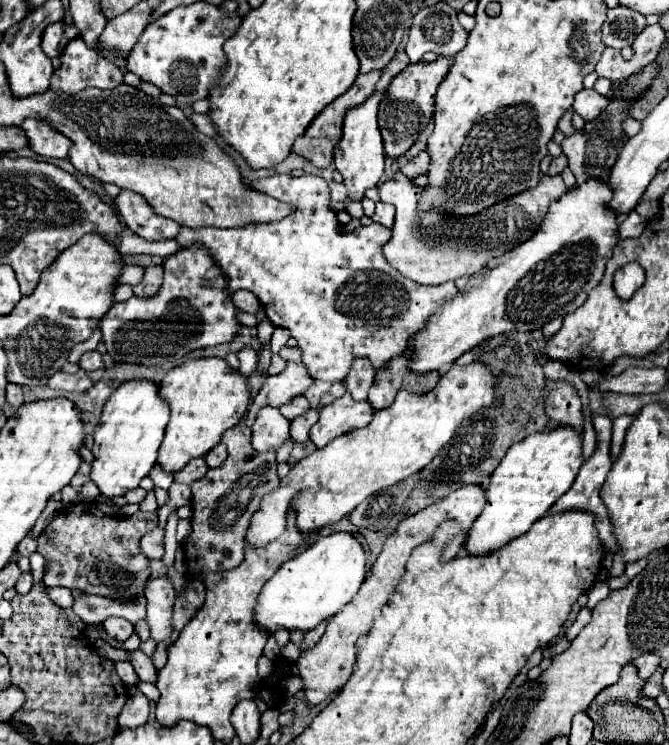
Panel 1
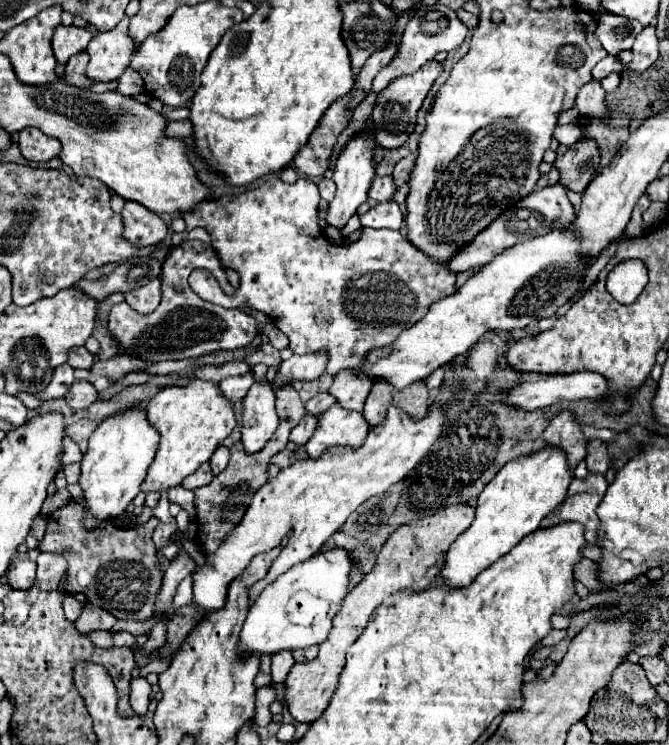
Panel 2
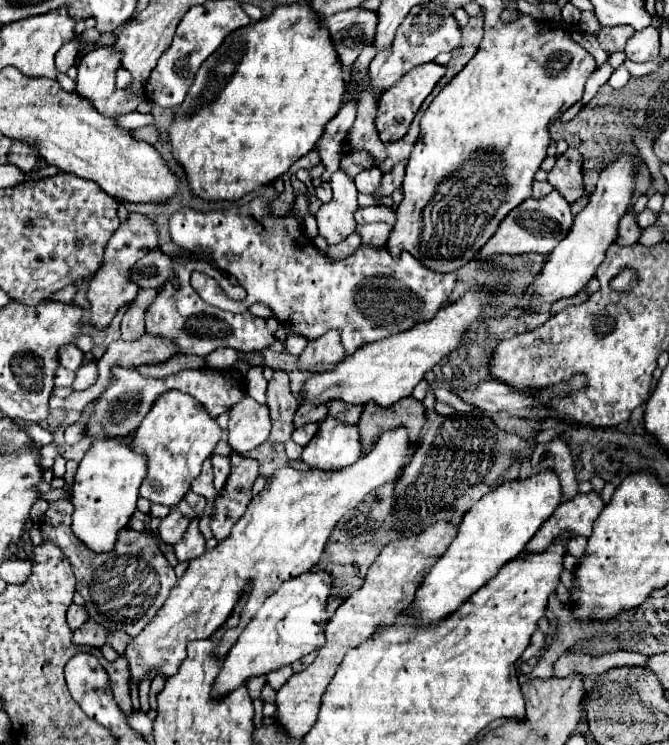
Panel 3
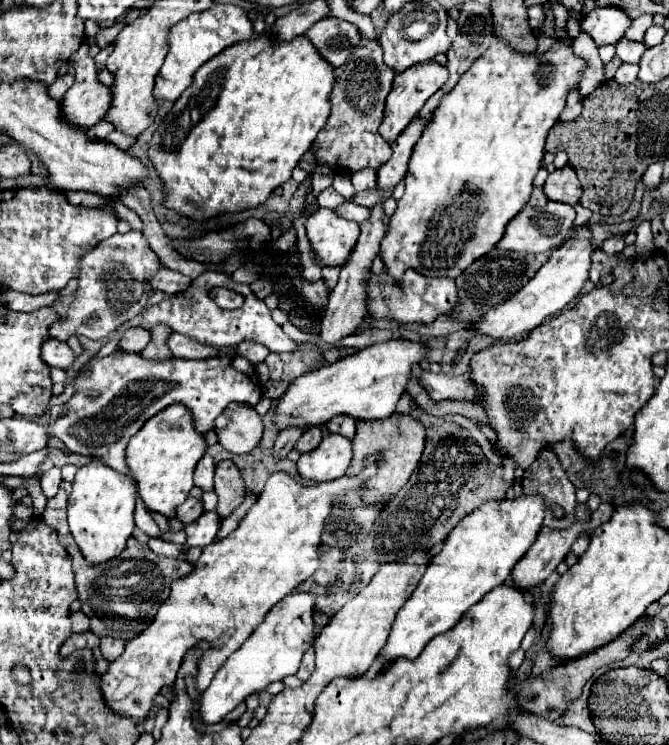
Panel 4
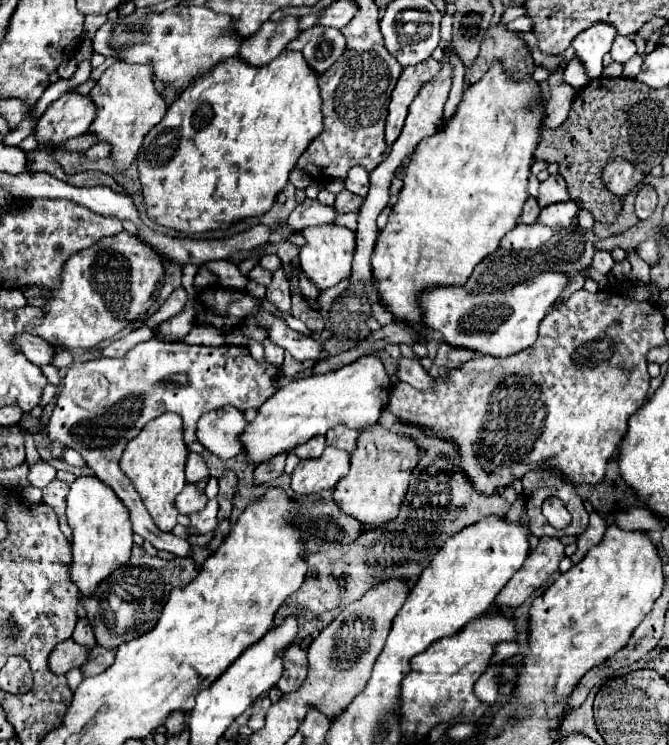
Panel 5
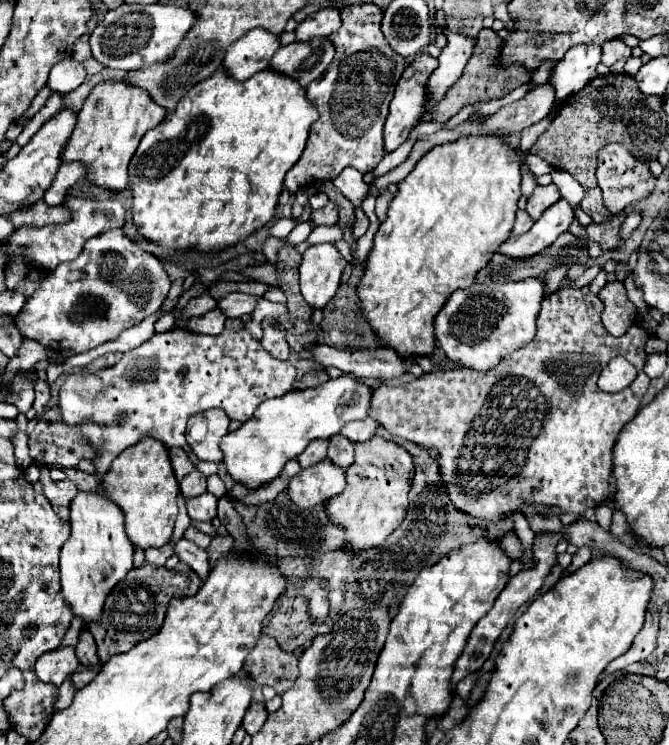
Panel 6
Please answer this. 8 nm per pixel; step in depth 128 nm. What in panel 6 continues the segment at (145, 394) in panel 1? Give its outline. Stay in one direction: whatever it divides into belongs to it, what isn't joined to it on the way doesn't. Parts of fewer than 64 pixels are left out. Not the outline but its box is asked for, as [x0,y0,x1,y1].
[60,492,134,624]

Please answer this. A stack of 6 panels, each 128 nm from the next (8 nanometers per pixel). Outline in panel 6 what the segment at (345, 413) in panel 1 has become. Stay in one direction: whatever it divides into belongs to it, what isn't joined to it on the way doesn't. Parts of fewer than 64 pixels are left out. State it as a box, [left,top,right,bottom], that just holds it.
[288,458,346,508]

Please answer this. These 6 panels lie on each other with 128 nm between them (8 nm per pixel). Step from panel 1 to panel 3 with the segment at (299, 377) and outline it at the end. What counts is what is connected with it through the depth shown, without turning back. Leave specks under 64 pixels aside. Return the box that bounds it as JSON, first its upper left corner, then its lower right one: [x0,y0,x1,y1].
[296,332,344,370]

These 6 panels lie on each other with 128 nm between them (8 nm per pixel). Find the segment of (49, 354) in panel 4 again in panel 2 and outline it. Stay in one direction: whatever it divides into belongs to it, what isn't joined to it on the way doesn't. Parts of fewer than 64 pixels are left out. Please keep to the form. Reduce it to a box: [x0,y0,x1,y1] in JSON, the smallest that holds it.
[68,346,96,369]

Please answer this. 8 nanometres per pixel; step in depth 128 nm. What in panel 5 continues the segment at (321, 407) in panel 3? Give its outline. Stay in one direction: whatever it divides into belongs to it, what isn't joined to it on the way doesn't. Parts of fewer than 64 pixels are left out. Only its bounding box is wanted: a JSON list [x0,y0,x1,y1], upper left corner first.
[254,452,288,484]

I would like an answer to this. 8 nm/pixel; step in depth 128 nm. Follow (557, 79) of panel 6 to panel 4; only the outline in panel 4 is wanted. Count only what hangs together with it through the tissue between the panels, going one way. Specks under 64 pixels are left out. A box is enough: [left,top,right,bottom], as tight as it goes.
[582,6,632,44]

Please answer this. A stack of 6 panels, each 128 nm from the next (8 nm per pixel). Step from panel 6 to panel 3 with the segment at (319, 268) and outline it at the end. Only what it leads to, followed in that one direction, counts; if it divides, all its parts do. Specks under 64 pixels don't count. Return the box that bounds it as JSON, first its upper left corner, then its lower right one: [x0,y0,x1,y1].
[316,168,358,244]

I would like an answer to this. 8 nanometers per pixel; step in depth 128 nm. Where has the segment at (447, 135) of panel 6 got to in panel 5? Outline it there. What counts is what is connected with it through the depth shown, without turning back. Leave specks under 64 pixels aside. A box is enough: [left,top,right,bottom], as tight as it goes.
[564,56,590,90]

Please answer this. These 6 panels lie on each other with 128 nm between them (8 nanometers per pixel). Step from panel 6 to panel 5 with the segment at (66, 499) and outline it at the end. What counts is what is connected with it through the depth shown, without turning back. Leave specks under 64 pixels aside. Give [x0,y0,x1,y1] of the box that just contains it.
[42,480,72,540]

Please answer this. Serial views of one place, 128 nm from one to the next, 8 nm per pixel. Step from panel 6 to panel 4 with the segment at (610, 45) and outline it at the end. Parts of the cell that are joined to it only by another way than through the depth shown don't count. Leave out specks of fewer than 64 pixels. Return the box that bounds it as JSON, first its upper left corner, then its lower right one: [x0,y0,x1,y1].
[616,38,648,64]

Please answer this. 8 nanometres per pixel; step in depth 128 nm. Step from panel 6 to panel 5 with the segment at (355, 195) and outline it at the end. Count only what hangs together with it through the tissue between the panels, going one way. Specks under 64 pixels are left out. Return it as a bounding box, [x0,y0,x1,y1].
[266,166,370,314]

